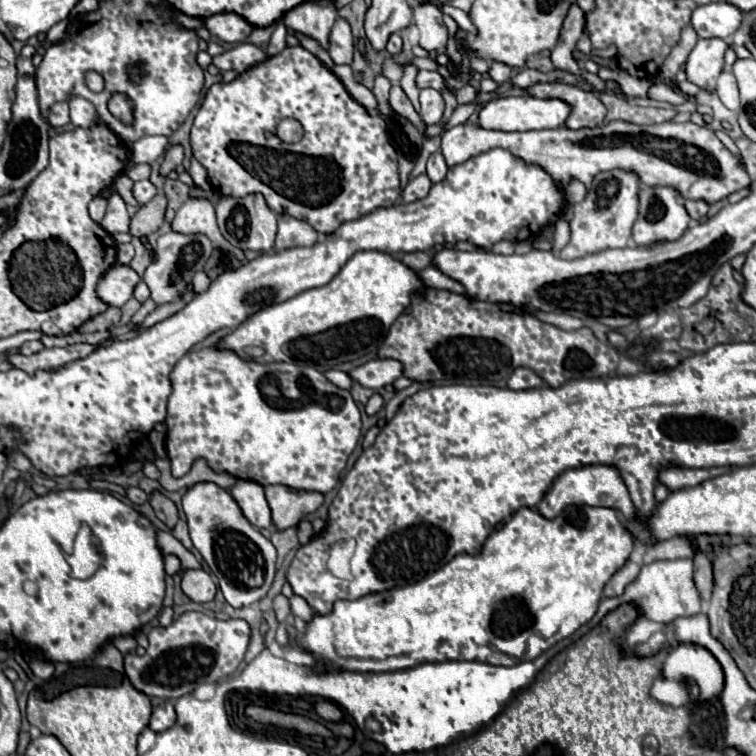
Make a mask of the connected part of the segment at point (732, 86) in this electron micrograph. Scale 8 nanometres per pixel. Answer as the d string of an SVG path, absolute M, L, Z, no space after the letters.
M722 72L718 78L718 86L716 86L716 94L722 100L722 104L730 110L738 110L740 108L740 100L738 100L738 86L736 86L736 78L732 72Z

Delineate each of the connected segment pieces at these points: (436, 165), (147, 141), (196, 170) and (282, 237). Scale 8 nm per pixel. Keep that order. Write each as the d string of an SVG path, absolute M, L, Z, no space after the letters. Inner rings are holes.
M434 152L434 154L428 158L428 164L426 164L426 174L428 174L430 182L436 184L436 182L444 180L446 172L448 172L448 166L444 164L442 154L440 154L440 152Z
M144 136L130 146L130 160L136 164L152 164L166 152L168 144L170 140L166 136Z
M192 158L191 165L188 170L194 184L206 192L210 192L210 184L208 184L208 174L206 169L195 159Z
M288 214L278 216L278 234L276 234L274 250L282 252L286 248L314 244L316 240L318 240L318 232L308 222L296 220L296 218L288 216Z

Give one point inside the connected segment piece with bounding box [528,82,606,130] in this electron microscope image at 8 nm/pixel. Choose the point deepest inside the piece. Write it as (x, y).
(586, 111)

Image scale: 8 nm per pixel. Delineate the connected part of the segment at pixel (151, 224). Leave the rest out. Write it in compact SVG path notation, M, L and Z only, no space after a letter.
M156 194L154 200L140 206L140 210L134 214L130 222L130 234L136 238L142 238L142 236L150 236L152 232L156 232L162 226L164 210L166 210L166 196Z

